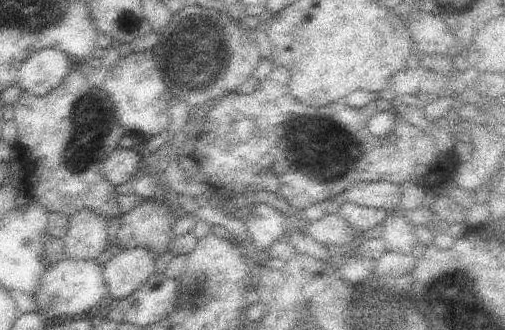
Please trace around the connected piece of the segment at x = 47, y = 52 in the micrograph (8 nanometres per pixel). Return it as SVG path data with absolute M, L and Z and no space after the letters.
M57 48L41 49L18 69L19 85L25 91L43 97L61 87L71 73L73 58Z

